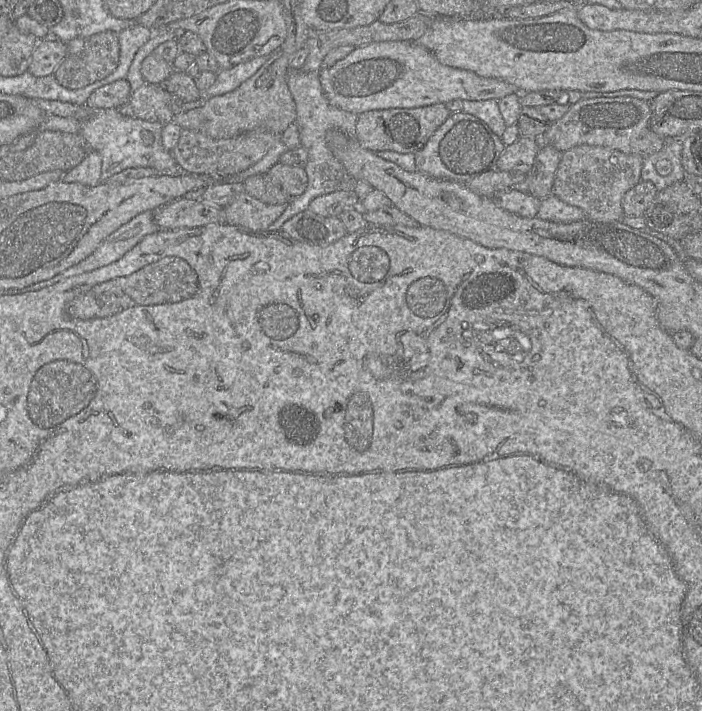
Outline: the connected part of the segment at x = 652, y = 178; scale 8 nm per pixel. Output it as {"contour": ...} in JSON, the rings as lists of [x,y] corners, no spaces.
{"contour":[[[669,139],[660,151],[644,157],[641,180],[652,182],[658,191],[685,181],[682,149],[682,139]]]}

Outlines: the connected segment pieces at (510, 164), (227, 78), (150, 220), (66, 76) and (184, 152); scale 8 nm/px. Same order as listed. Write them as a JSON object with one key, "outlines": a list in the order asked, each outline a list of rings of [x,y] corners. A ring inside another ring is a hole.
{"outlines":[[[[521,137],[507,146],[497,162],[497,169],[528,174],[540,149],[540,139]]],[[[270,55],[255,57],[247,62],[235,65],[230,69],[219,70],[215,82],[206,90],[200,91],[200,96],[215,97],[231,92],[238,88],[244,81],[252,77]]],[[[148,210],[138,214],[111,233],[86,259],[60,273],[59,275],[63,275],[63,279],[57,282],[116,262],[141,242],[145,236],[160,229],[154,221],[154,211]]],[[[103,31],[86,39],[80,55],[67,55],[54,70],[58,83],[69,89],[80,89],[110,75],[119,64],[119,36]]],[[[182,129],[179,141],[171,153],[186,173],[221,180],[256,164],[279,140],[281,140],[281,135],[265,129],[255,129],[229,139],[214,139],[195,130]]]]}

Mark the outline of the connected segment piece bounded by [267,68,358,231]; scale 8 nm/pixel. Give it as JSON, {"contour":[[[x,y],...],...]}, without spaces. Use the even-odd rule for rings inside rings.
{"contour":[[[290,69],[287,75],[287,85],[296,105],[296,124],[299,130],[300,146],[308,152],[308,161],[304,169],[307,173],[308,184],[305,192],[292,198],[287,204],[282,215],[267,230],[280,231],[282,225],[294,215],[307,210],[309,204],[318,196],[328,194],[336,190],[336,186],[326,176],[326,169],[338,171],[343,175],[344,167],[334,157],[326,143],[326,133],[330,129],[339,129],[351,138],[356,138],[356,124],[358,115],[348,112],[331,105],[322,89],[319,75],[316,73],[307,73],[300,70]]]}

